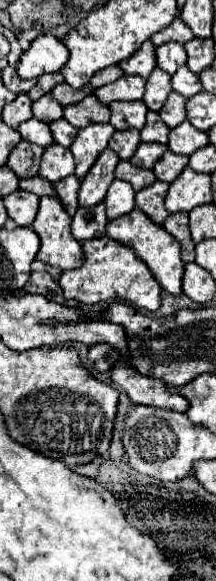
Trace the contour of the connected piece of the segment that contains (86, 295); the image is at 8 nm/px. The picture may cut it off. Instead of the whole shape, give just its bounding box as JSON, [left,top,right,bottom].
[59,237,161,311]

